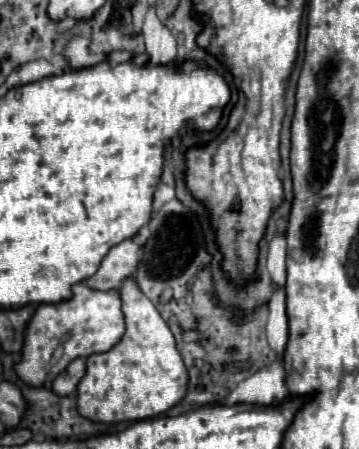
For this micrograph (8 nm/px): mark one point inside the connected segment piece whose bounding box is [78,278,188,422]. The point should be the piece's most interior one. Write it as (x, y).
(143, 375)

